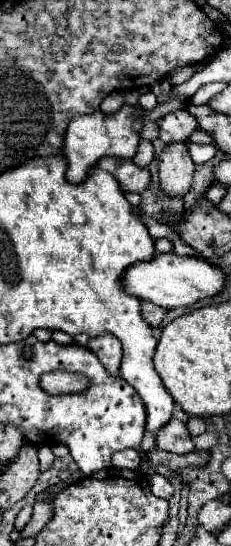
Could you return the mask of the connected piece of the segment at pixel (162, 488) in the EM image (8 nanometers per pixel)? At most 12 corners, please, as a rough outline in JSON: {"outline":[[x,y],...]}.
{"outline":[[150,474],[154,496],[170,500],[174,486],[160,474]]}

